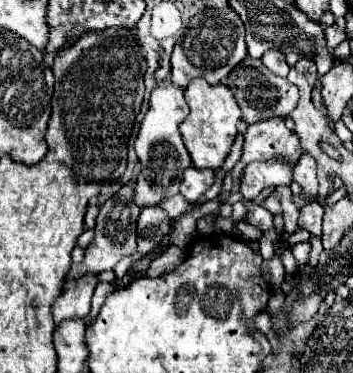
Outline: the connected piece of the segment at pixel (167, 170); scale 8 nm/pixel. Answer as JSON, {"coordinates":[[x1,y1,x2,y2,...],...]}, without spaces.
{"coordinates":[[162,82,152,90,150,108,148,108,144,120,140,122,140,132,138,132,138,138,134,142,134,148,136,148,136,154,140,160,138,178,142,180,146,176,152,176,152,178,160,176,160,190,134,190,132,204,136,204,138,208,160,206,160,202,164,198,178,194,182,174,192,164,188,150,182,142,182,134,180,134,180,124,184,122,186,116,188,116,188,104,184,100,182,88,174,88,174,84,170,84,170,82]]}

